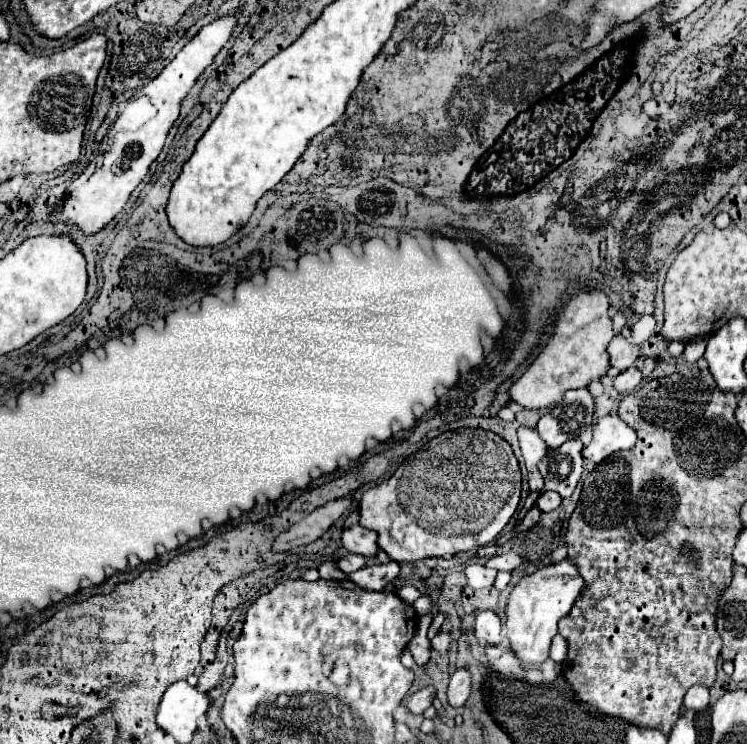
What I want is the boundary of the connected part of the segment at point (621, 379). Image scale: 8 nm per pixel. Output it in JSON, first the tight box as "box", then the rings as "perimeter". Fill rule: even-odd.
{"box":[614,367,642,393],"perimeter":[[[630,367],[626,371],[622,371],[616,379],[614,379],[614,389],[620,393],[630,393],[636,389],[636,385],[640,383],[642,373],[636,367]]]}

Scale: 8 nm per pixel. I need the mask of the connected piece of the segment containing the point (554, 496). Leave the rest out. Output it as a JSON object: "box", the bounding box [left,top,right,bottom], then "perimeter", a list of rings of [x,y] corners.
{"box":[536,491,562,511],"perimeter":[[[544,491],[544,493],[538,497],[536,507],[538,507],[540,511],[554,511],[556,507],[560,507],[560,503],[562,503],[562,497],[560,497],[558,493],[554,493],[554,491]]]}

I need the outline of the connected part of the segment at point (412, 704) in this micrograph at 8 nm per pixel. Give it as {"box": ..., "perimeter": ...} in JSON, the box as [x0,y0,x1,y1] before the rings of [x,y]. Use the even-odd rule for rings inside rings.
{"box":[406,687,436,715],"perimeter":[[[424,687],[424,689],[416,691],[414,695],[410,695],[410,699],[406,701],[406,705],[410,707],[412,713],[420,715],[420,713],[424,713],[424,711],[432,705],[434,697],[436,697],[436,695],[434,695],[434,687]]]}

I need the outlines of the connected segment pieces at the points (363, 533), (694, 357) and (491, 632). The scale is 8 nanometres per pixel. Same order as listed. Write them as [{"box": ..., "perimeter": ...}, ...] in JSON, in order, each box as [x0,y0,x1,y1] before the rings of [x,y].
[{"box":[342,525,380,557],"perimeter":[[[360,525],[344,529],[342,533],[342,545],[350,551],[350,553],[358,553],[364,557],[372,557],[380,551],[378,547],[378,535],[374,531],[368,531]]]},{"box":[684,339,706,363],"perimeter":[[[696,339],[696,341],[690,341],[690,343],[686,343],[686,349],[684,349],[684,359],[686,359],[686,363],[696,363],[698,359],[700,359],[700,351],[704,351],[706,349],[706,339]]]},{"box":[474,611,502,645],"perimeter":[[[478,611],[474,623],[474,637],[482,643],[498,645],[502,643],[502,625],[494,611]]]}]

